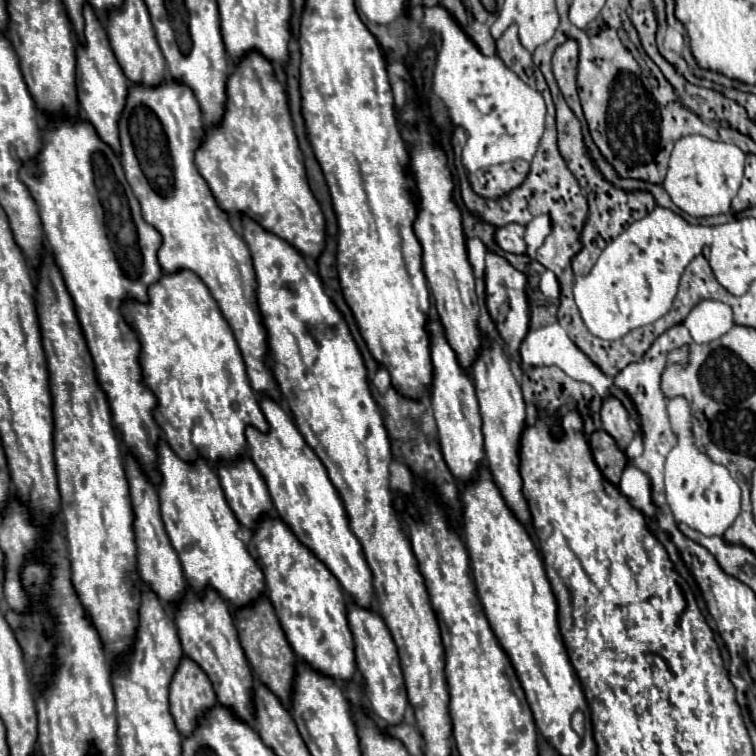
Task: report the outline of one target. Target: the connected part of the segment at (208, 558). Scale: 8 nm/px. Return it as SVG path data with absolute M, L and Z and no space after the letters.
M164 438L158 440L156 466L162 476L158 484L162 520L182 562L188 586L192 586L194 592L202 592L208 584L218 590L232 608L246 606L246 602L264 594L262 570L258 570L258 564L250 556L246 544L236 536L240 524L226 504L214 466L204 458L194 462L180 460Z

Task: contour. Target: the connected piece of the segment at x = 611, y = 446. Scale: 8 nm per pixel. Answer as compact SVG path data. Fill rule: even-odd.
M596 430L590 434L590 448L594 454L594 460L602 474L612 482L618 484L622 470L628 464L626 454L618 448L616 440L606 430Z

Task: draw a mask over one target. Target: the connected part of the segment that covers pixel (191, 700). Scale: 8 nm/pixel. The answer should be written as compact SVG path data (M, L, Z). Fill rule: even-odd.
M182 656L170 682L170 714L180 734L190 734L198 718L216 704L216 694L206 672L188 656Z

